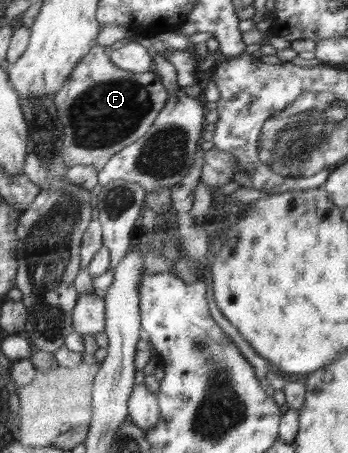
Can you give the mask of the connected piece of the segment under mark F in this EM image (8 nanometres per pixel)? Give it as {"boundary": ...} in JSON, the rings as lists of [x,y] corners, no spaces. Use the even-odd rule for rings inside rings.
{"boundary":[[[94,45],[53,96],[65,134],[61,157],[68,169],[86,164],[100,172],[112,156],[145,134],[168,100],[169,93],[155,70],[141,73],[114,66],[110,53],[115,48]]]}

